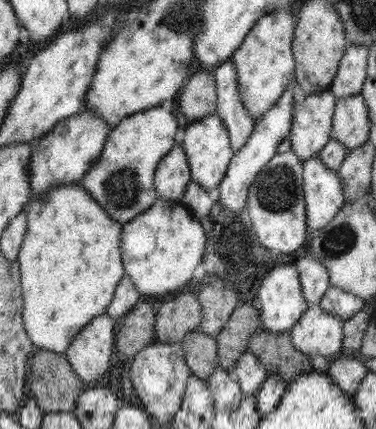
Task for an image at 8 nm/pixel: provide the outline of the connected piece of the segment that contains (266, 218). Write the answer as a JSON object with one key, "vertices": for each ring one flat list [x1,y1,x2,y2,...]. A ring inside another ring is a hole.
{"vertices":[[292,149,276,153,250,186,247,207,252,227,262,246,278,252,294,252,306,239,308,217,304,203,303,163]]}

